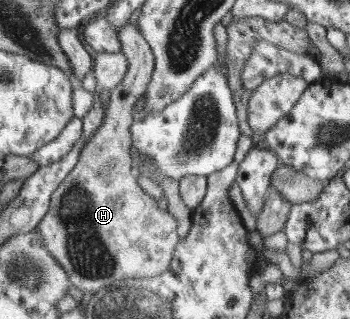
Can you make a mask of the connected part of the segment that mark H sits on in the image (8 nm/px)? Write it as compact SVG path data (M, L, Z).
M126 23L119 31L122 50L128 57L129 69L118 88L110 91L109 107L103 124L91 140L85 145L79 162L52 196L50 210L39 223L35 233L44 239L52 255L58 263L68 271L68 279L84 293L98 293L108 285L124 281L140 281L144 278L156 278L164 274L172 265L176 248L181 240L179 234L180 221L176 220L168 211L158 209L158 203L138 185L135 160L131 150L133 137L131 127L134 125L134 107L146 93L152 73L154 73L154 53L150 49L148 40L140 31L138 23Z

